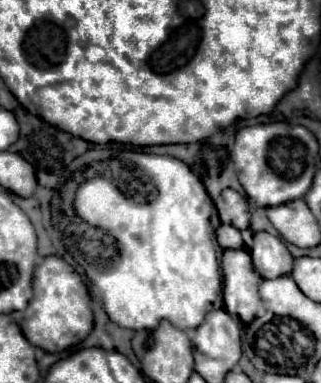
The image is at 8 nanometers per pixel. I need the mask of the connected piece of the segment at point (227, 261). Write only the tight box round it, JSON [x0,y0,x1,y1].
[222,249,262,323]

